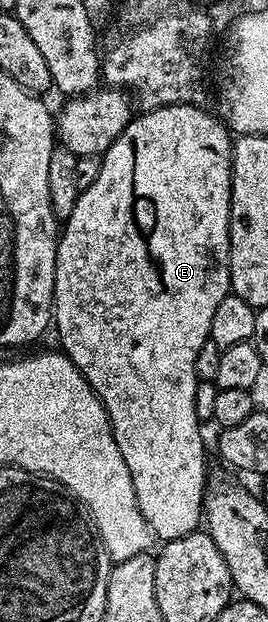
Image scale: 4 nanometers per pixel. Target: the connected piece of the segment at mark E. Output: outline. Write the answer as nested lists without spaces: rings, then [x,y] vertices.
[[[197,103],[192,105],[164,105],[158,109],[150,109],[142,112],[140,114],[142,117],[134,116],[130,120],[129,126],[119,135],[119,139],[115,139],[115,143],[111,143],[111,147],[101,157],[99,176],[95,178],[95,183],[91,183],[91,187],[87,187],[78,192],[75,211],[71,211],[71,215],[64,218],[63,228],[60,230],[57,239],[52,324],[55,326],[55,329],[57,325],[57,337],[61,340],[61,345],[59,345],[60,352],[69,357],[71,363],[75,363],[75,367],[83,375],[83,379],[87,379],[87,383],[97,392],[97,397],[103,403],[103,407],[107,411],[109,422],[113,428],[115,443],[119,447],[119,455],[123,455],[123,463],[127,463],[127,471],[131,471],[131,483],[135,487],[135,499],[139,503],[139,511],[143,511],[143,519],[147,519],[147,527],[152,531],[154,538],[161,543],[174,541],[175,539],[183,539],[183,535],[198,532],[199,526],[203,521],[202,505],[204,503],[207,468],[205,469],[205,441],[201,438],[200,431],[197,430],[199,428],[199,422],[195,415],[195,387],[198,382],[196,359],[198,358],[199,349],[209,339],[211,319],[215,316],[215,307],[219,307],[219,303],[223,303],[223,299],[230,296],[231,293],[229,283],[229,204],[231,203],[231,171],[233,170],[234,138],[231,136],[230,130],[227,128],[225,122],[221,120],[220,116],[214,115],[212,112],[209,114],[207,110],[201,108],[205,107]]]

